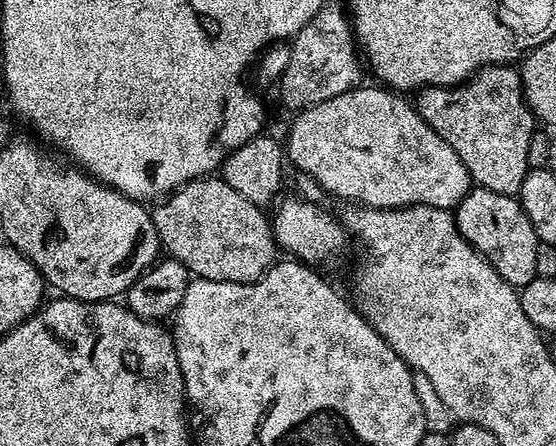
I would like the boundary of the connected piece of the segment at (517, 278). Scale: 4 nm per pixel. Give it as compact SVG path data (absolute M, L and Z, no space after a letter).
M473 187L455 206L455 216L463 239L467 239L475 251L484 255L491 267L495 267L495 271L507 279L507 283L520 287L537 278L535 255L539 242L535 227L531 227L531 219L527 219L516 196L508 197L499 191Z

